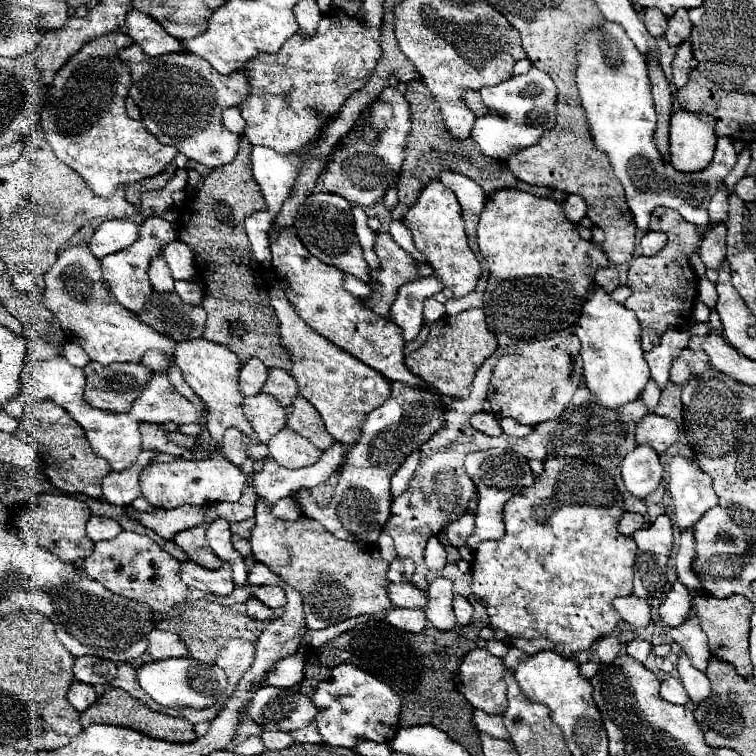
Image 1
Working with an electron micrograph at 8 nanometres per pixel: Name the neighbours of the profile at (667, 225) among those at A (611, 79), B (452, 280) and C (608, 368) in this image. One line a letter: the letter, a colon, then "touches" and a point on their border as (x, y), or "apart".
A: touches (671, 209)
B: apart
C: touches (639, 325)

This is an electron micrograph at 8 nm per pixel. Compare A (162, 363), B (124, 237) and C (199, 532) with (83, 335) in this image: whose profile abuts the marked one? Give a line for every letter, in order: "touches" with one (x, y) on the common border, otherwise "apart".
A: touches (155, 349)
B: touches (92, 253)
C: apart

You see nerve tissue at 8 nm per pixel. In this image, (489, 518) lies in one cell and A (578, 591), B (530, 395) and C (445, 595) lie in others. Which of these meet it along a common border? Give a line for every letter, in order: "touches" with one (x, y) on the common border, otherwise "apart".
A: touches (503, 515)
B: apart
C: apart

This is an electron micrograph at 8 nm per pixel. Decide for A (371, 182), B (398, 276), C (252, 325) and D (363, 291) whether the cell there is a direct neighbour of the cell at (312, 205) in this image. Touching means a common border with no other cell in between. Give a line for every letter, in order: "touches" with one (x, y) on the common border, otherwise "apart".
A: touches (340, 195)
B: touches (370, 276)
C: apart
D: touches (356, 277)

